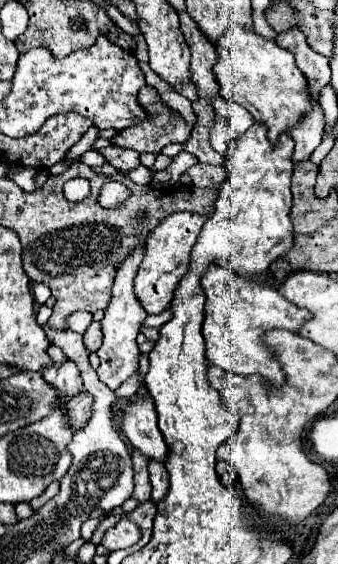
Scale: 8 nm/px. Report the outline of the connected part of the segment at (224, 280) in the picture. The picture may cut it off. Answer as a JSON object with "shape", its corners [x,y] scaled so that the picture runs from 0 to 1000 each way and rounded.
{"shape":[[[624,468],[595,489],[595,511],[607,518],[607,553],[595,592],[607,599],[607,635],[636,649],[695,663],[772,663],[796,681],[825,684],[843,677],[843,663],[790,613],[772,606],[772,592],[802,582],[843,582],[879,589],[920,557],[843,532],[820,514],[749,496],[719,493],[660,468]]]}

